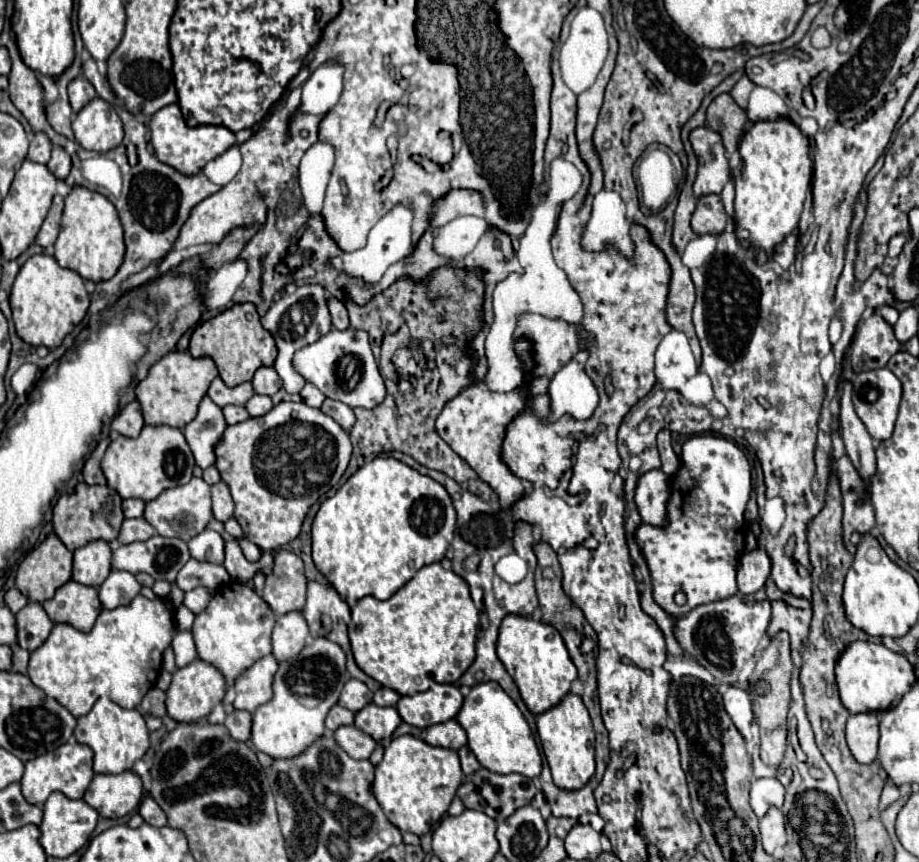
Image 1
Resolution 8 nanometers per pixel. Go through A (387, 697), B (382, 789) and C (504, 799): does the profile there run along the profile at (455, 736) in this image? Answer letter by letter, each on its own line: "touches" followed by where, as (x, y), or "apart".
A: apart
B: touches (438, 746)
C: apart

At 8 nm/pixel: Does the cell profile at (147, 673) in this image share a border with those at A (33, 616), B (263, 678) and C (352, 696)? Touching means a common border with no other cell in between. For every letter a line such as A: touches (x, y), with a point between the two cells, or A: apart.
A: touches (44, 641)
B: apart
C: apart

